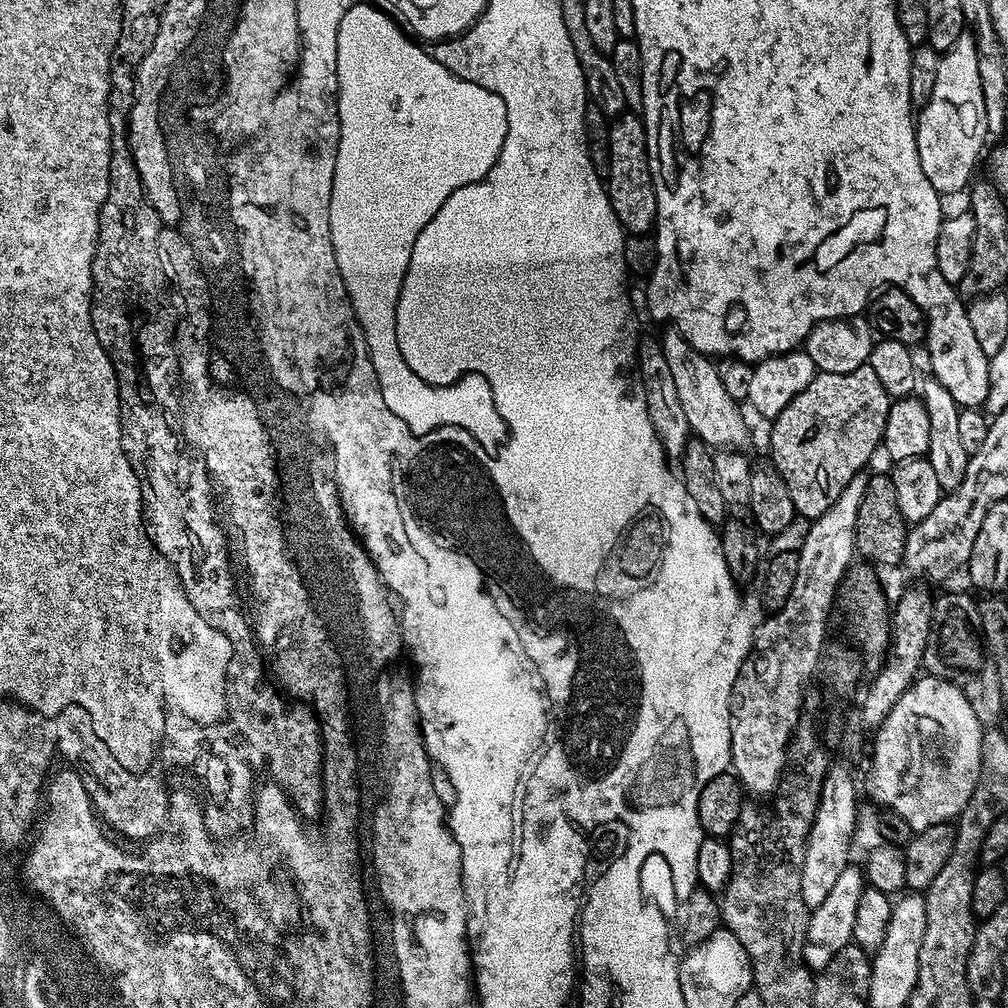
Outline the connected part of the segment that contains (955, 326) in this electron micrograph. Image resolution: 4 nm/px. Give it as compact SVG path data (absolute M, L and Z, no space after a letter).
M956 291L948 300L936 296L924 308L926 321L926 339L924 348L928 350L931 375L949 390L957 405L963 408L981 407L990 388L989 357L984 355L982 346L975 340L971 327L967 305Z

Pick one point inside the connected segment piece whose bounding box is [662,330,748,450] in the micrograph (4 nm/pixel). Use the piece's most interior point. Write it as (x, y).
(714, 418)

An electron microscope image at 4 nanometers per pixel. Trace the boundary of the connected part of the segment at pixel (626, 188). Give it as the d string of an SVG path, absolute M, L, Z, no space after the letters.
M625 110L609 123L610 174L606 187L620 227L632 234L648 234L656 222L656 191L648 161L643 115Z

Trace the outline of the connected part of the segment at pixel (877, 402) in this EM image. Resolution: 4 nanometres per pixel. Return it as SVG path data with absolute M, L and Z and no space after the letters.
M865 363L849 373L817 371L809 385L771 421L771 463L786 482L786 490L790 491L791 502L801 519L813 520L824 515L848 483L865 471L876 447L884 440L889 407L890 397L882 390L882 382L878 382L874 370Z

